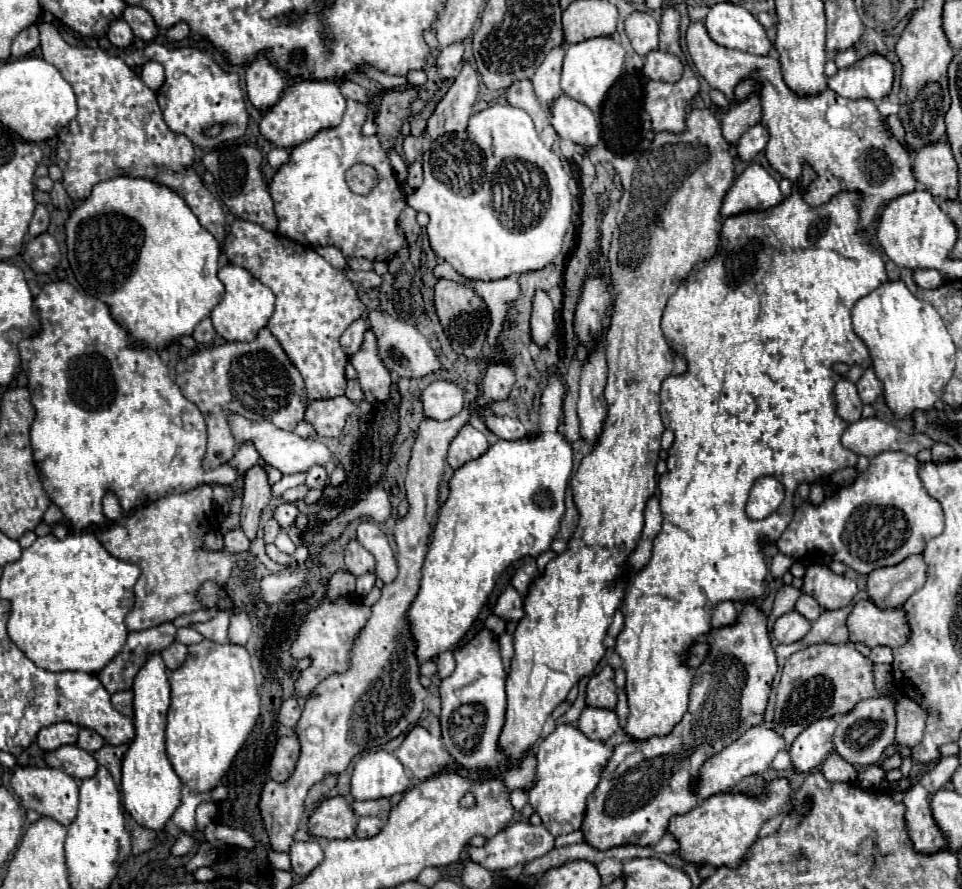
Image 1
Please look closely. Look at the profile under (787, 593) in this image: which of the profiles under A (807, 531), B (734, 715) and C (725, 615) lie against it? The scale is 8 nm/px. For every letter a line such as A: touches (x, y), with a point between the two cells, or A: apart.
A: apart
B: touches (767, 626)
C: apart

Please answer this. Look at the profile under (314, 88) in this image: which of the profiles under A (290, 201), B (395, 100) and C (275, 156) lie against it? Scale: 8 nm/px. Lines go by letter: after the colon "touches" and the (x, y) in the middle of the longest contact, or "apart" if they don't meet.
A: touches (323, 129)
B: apart
C: touches (282, 147)

